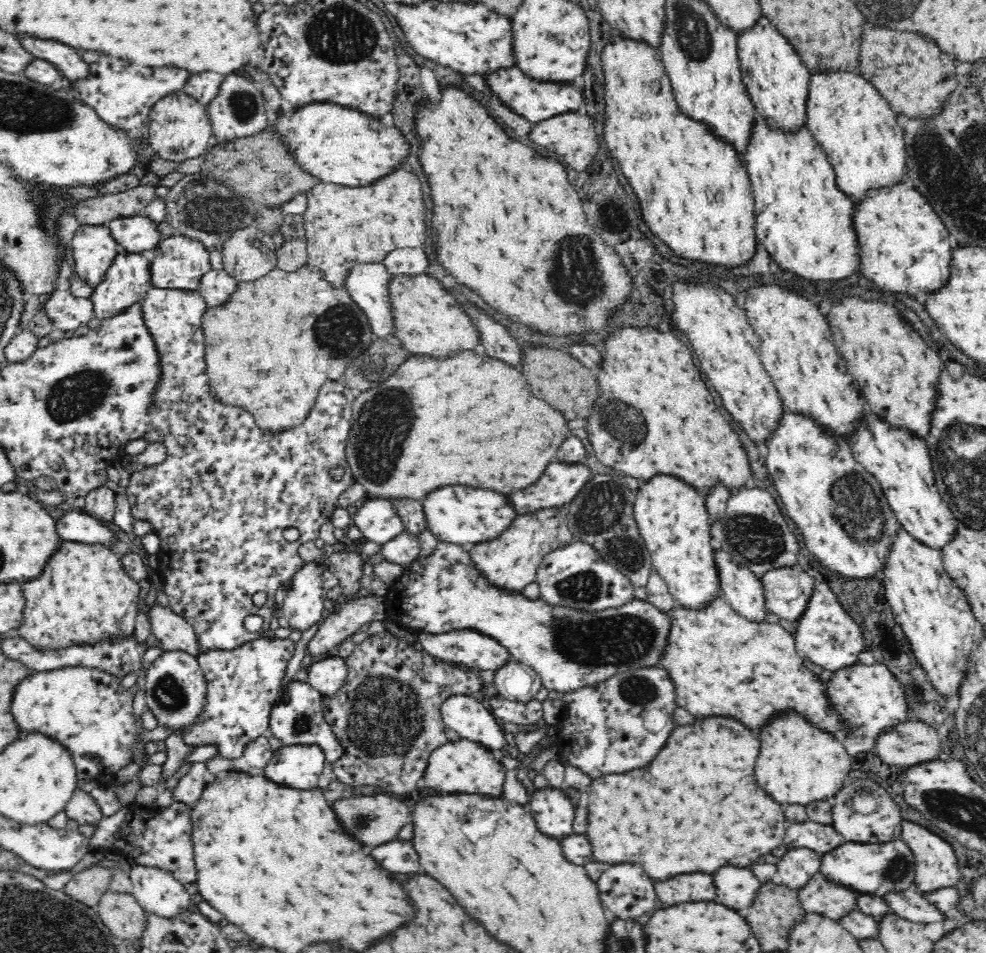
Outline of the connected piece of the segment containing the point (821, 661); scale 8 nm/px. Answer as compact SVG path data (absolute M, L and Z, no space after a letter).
M824 580L816 582L809 608L806 609L805 617L798 624L795 634L798 650L803 656L808 656L811 662L824 669L834 672L848 669L860 663L860 654L868 650L864 631L856 623L854 617L846 613L846 609L832 587Z

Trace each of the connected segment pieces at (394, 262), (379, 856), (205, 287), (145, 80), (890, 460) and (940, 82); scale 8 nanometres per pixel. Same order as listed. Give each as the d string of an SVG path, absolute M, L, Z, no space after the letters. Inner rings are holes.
M423 247L395 250L389 254L384 263L392 276L410 275L413 277L426 275L430 270L428 266L431 266Z
M394 840L388 842L384 846L378 846L372 850L374 858L388 870L392 872L404 872L404 874L412 874L418 872L420 868L420 860L418 854L414 850L414 842L412 840Z
M225 269L212 270L202 278L200 294L206 299L209 307L230 304L233 294L237 292L239 282Z
M82 54L92 64L90 78L81 81L73 81L70 88L72 94L85 99L93 106L106 122L116 123L117 126L125 127L130 135L149 137L149 111L157 100L172 94L174 90L184 88L184 84L190 78L190 72L186 68L178 66L138 66L128 64L124 66L122 58L110 58L110 56L98 56L92 62L92 54Z
M868 407L862 410L851 429L847 441L854 458L876 477L899 524L914 538L921 539L929 546L942 548L952 538L958 520L937 489L925 439L908 426L886 422L886 419Z
M874 22L862 24L862 42L860 42L860 60L858 70L870 78L870 82L878 84L879 93L898 114L903 111L908 117L926 116L938 110L942 98L954 90L954 62L940 46L922 36L920 32L900 32L890 30Z

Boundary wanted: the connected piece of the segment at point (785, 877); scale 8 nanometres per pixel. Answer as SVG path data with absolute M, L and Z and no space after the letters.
M808 848L788 850L776 864L776 882L800 893L817 873L818 855Z

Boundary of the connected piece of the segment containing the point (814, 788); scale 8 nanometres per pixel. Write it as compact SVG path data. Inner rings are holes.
M778 718L770 730L762 730L762 754L756 766L756 782L778 804L807 807L814 801L827 801L842 789L844 778L850 774L850 770L850 756L846 754L844 746L836 738L830 738L830 734L818 734L818 730L806 726L806 722L800 718Z

